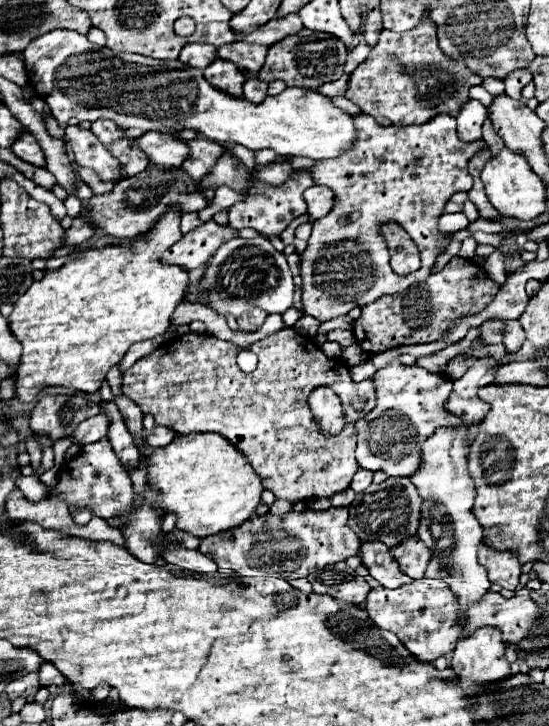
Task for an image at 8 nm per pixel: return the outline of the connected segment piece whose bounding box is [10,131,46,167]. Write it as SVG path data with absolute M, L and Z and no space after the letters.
M22 131L18 135L18 139L12 143L12 153L32 165L38 165L42 167L46 161L44 161L44 155L42 155L42 149L38 145L38 141L34 139L34 135L30 131Z

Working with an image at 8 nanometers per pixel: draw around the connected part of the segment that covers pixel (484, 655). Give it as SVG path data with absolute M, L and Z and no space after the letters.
M480 627L470 635L462 635L456 643L456 649L452 651L452 661L450 667L456 671L456 675L462 681L462 687L468 691L468 695L476 695L474 689L468 689L470 685L478 683L478 685L486 685L486 683L494 683L498 679L504 679L510 675L510 663L504 659L504 651L506 651L506 643L502 641L502 635L498 631L498 627Z

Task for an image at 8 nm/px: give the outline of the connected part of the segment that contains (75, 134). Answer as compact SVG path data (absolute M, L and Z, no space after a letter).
M66 127L66 139L80 167L94 169L102 181L118 181L122 177L122 167L118 159L102 145L102 141L90 129Z

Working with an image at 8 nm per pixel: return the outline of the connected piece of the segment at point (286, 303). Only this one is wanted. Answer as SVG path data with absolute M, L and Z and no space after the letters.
M238 237L224 243L208 261L198 295L206 299L208 305L222 317L240 317L252 311L252 307L260 307L266 313L284 313L292 307L294 283L286 255L276 251L266 237Z

